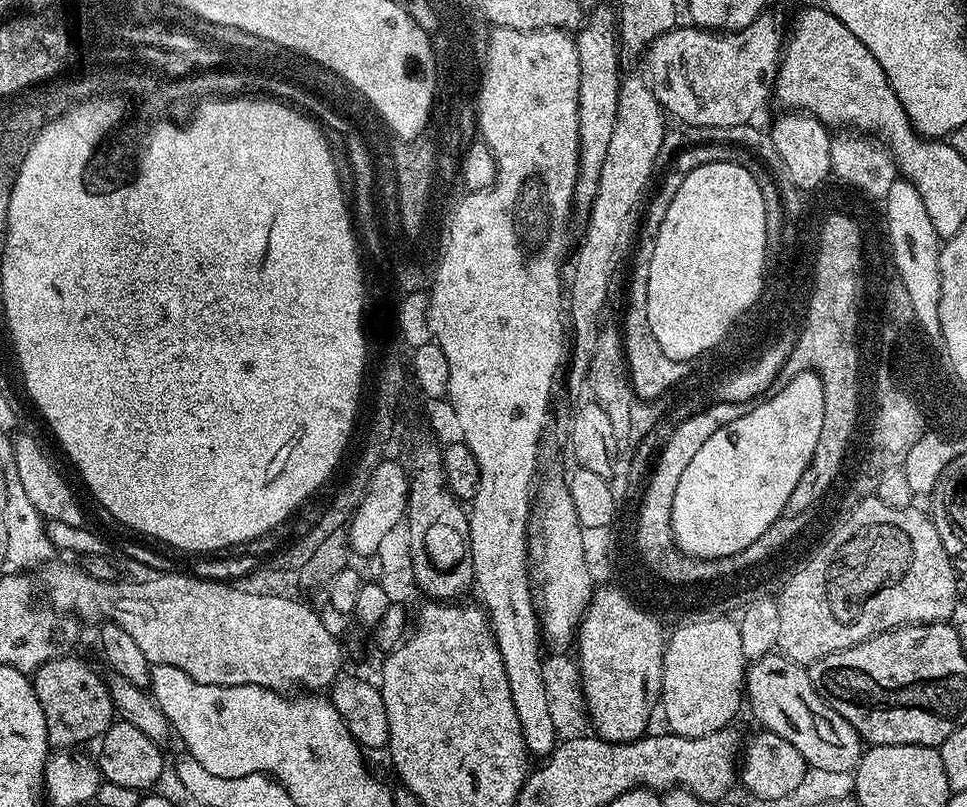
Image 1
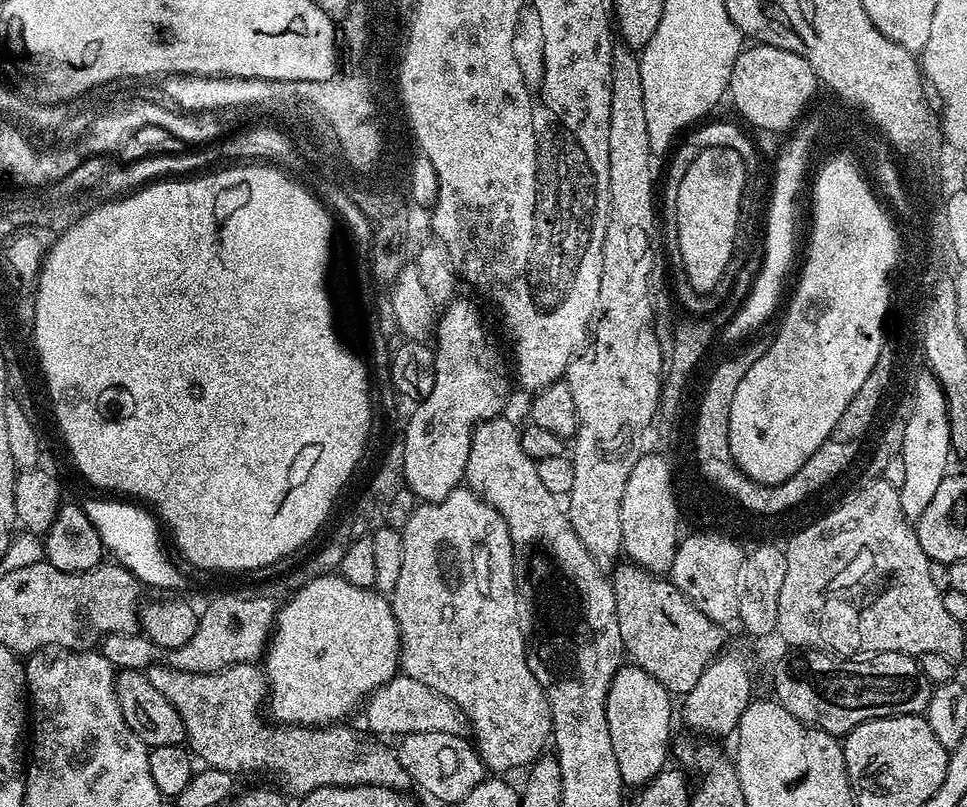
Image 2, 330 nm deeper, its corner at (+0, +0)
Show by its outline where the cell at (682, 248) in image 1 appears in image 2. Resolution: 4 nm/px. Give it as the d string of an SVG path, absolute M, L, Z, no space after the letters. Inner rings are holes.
M720 147L702 148L699 149L686 176L682 178L682 186L678 186L674 213L674 244L684 244L686 278L688 284L696 284L696 288L712 288L712 284L716 284L716 276L720 276L720 268L724 268L724 260L728 260L728 244L732 244L732 224L736 224L736 196L746 185L744 172L746 165L734 150Z

